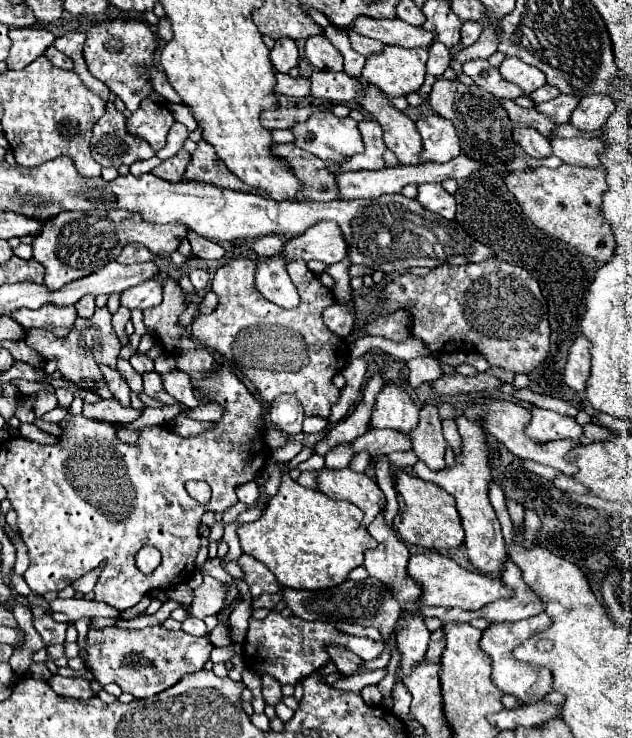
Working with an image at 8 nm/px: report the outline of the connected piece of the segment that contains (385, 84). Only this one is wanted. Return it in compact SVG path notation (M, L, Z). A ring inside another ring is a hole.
M384 46L382 52L366 58L362 80L376 84L390 98L416 92L426 76L426 48Z

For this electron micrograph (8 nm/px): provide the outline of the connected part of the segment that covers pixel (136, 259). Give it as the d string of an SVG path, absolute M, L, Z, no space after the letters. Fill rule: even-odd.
M136 244L124 246L124 250L118 256L120 264L144 264L144 262L152 262L152 260L154 260L154 254L144 250L144 246L136 246Z

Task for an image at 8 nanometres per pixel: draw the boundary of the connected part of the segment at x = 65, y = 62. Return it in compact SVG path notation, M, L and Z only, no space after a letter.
M50 46L50 48L44 52L44 56L46 56L54 66L64 68L64 70L72 70L72 60L70 60L66 54L60 54L54 46Z

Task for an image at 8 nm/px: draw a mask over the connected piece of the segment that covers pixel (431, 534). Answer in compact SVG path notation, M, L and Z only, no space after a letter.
M404 472L396 474L394 488L398 492L398 504L400 504L400 514L394 518L394 526L402 540L430 550L452 550L464 542L460 514L456 510L454 498L448 492L444 492L434 482L420 480Z

